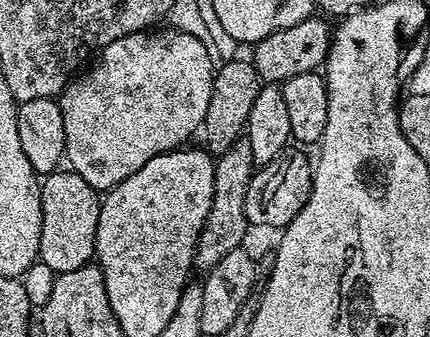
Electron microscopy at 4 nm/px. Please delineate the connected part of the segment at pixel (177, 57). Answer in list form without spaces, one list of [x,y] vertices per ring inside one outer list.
[[[149,28],[122,36],[99,51],[95,62],[96,67],[89,74],[73,77],[59,95],[58,103],[65,125],[67,165],[95,190],[107,192],[126,176],[134,176],[146,160],[183,147],[187,143],[184,141],[203,127],[214,67],[200,41],[171,28]]]

